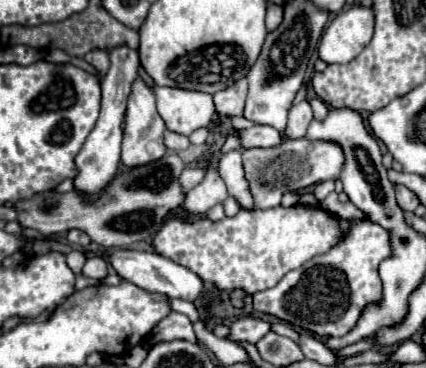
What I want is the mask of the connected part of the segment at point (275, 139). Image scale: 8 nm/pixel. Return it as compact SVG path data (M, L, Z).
M255 125L251 129L239 131L243 147L273 147L279 145L281 141L287 141L285 131L279 131L269 125Z

